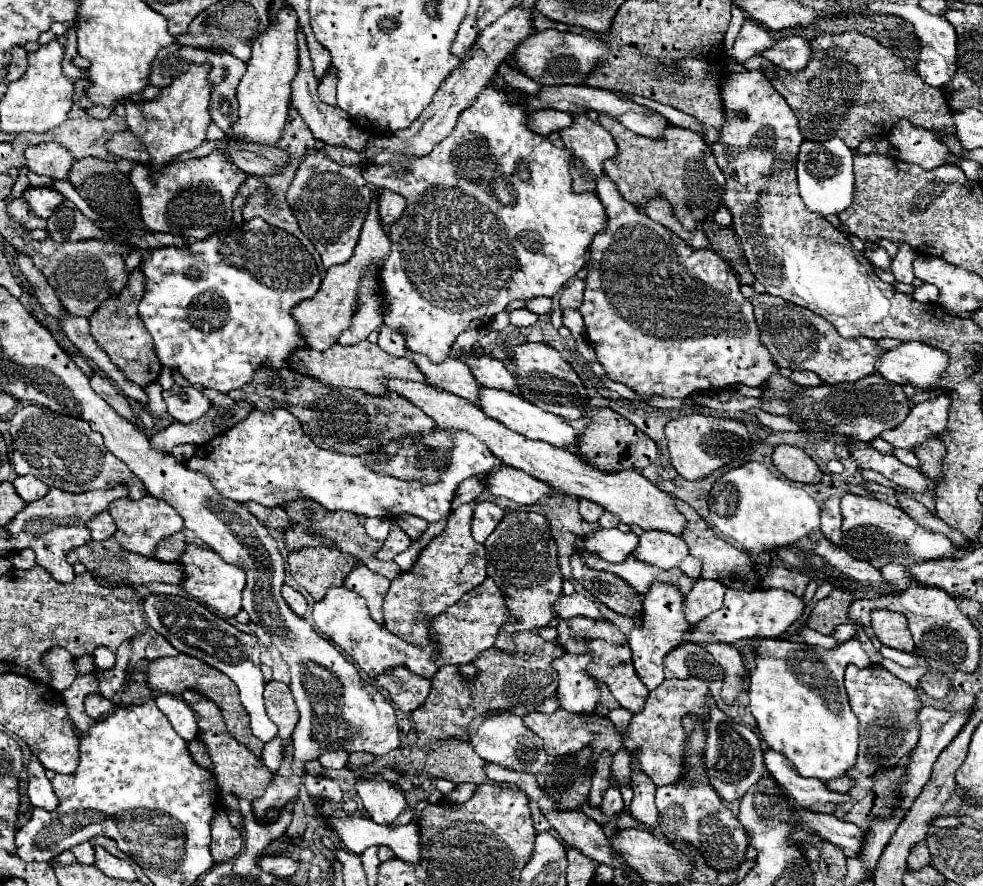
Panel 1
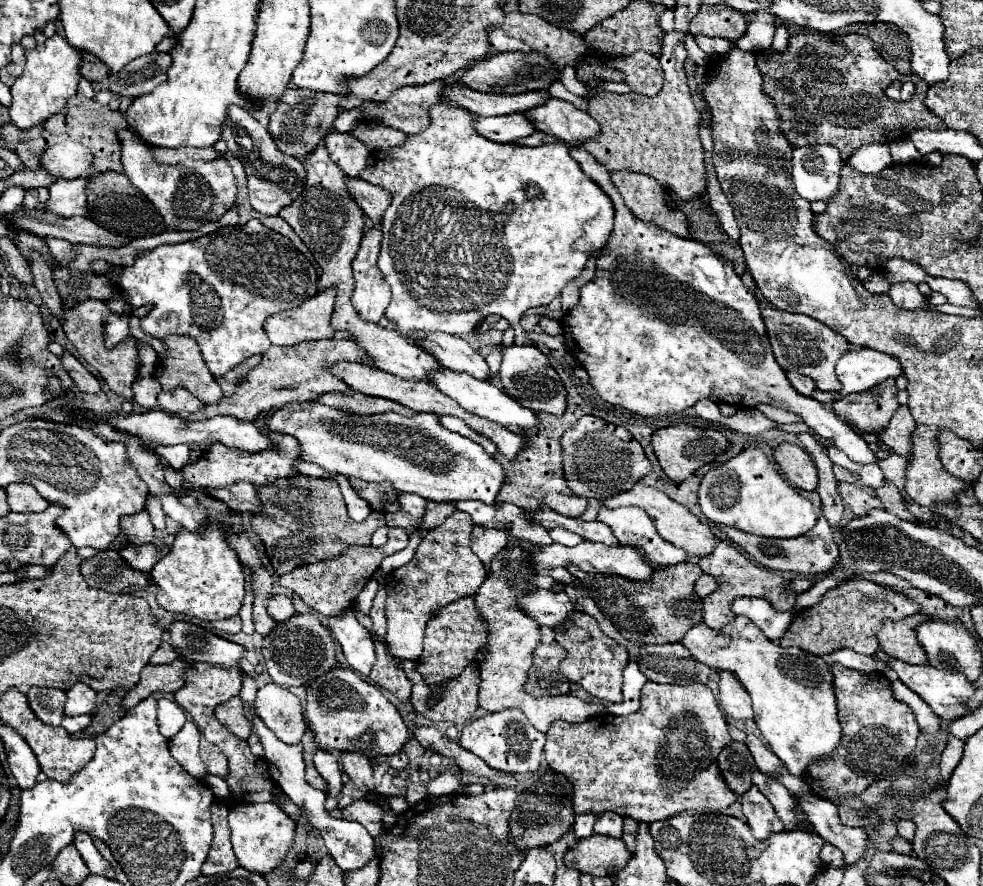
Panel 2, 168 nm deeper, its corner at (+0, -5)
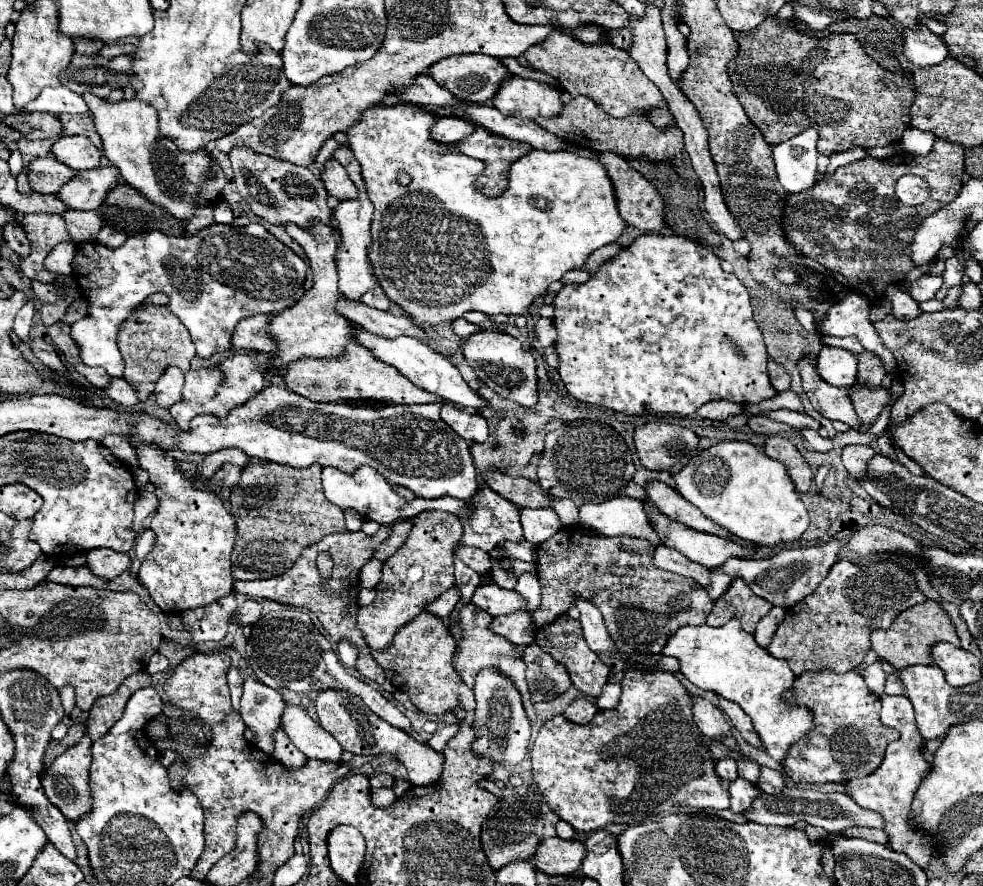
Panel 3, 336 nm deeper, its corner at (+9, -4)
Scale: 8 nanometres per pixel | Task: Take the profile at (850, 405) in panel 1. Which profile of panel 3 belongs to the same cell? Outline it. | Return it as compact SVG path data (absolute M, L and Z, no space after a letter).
M861 353L859 355L859 375L857 375L857 383L861 387L869 387L869 389L877 389L881 387L883 377L887 375L885 367L881 365L881 359L871 355L871 353Z

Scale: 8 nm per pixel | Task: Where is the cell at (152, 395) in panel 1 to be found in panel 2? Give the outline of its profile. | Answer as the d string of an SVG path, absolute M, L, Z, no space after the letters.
M136 378L132 382L134 402L140 404L142 408L154 408L156 406L156 396L158 396L160 390L162 388L154 378Z

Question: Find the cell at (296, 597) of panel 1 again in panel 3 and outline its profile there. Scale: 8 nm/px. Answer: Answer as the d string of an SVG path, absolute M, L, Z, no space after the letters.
M247 599L245 603L241 603L241 609L239 609L237 615L233 617L233 621L243 623L243 625L253 625L253 623L257 623L257 621L263 617L261 609L263 609L263 607L261 607L259 601Z

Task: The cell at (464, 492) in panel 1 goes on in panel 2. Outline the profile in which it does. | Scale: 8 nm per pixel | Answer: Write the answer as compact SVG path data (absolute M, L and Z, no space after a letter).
M428 502L426 504L426 512L424 512L424 518L422 518L422 524L418 528L418 532L424 536L426 532L434 530L436 526L440 526L456 508L452 508L452 504L436 504L436 502Z

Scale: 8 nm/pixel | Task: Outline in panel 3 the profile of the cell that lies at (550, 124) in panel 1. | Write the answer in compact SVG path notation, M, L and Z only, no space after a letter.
M445 115L435 123L433 137L441 143L453 145L459 139L467 139L467 135L471 135L471 131L475 131L475 129L477 127L471 127L471 123L467 123L467 119L455 119L455 115Z

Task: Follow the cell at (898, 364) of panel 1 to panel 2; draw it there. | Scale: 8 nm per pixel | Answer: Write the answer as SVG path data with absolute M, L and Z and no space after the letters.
M860 348L860 350L846 352L838 360L836 374L844 386L842 392L822 392L816 389L811 398L820 403L833 403L850 392L864 392L864 390L880 384L880 380L886 380L888 376L896 378L898 374L902 374L902 368L896 358L892 358L884 352Z

